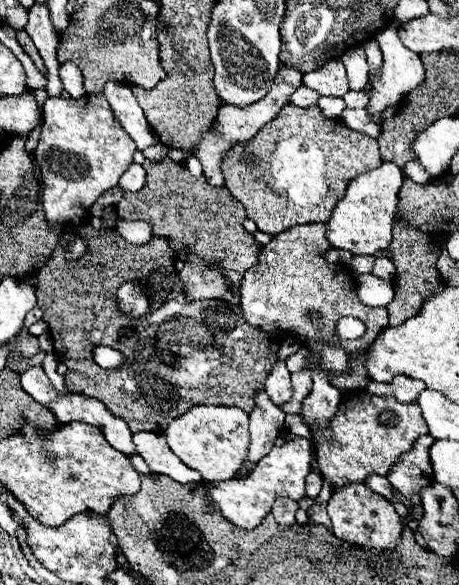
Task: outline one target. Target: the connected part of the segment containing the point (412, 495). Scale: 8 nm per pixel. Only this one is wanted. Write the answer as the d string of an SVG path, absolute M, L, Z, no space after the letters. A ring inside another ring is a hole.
M423 435L387 475L393 489L411 503L411 519L421 519L421 489L433 483L433 471L429 463L429 447L433 441L435 439L431 435Z

